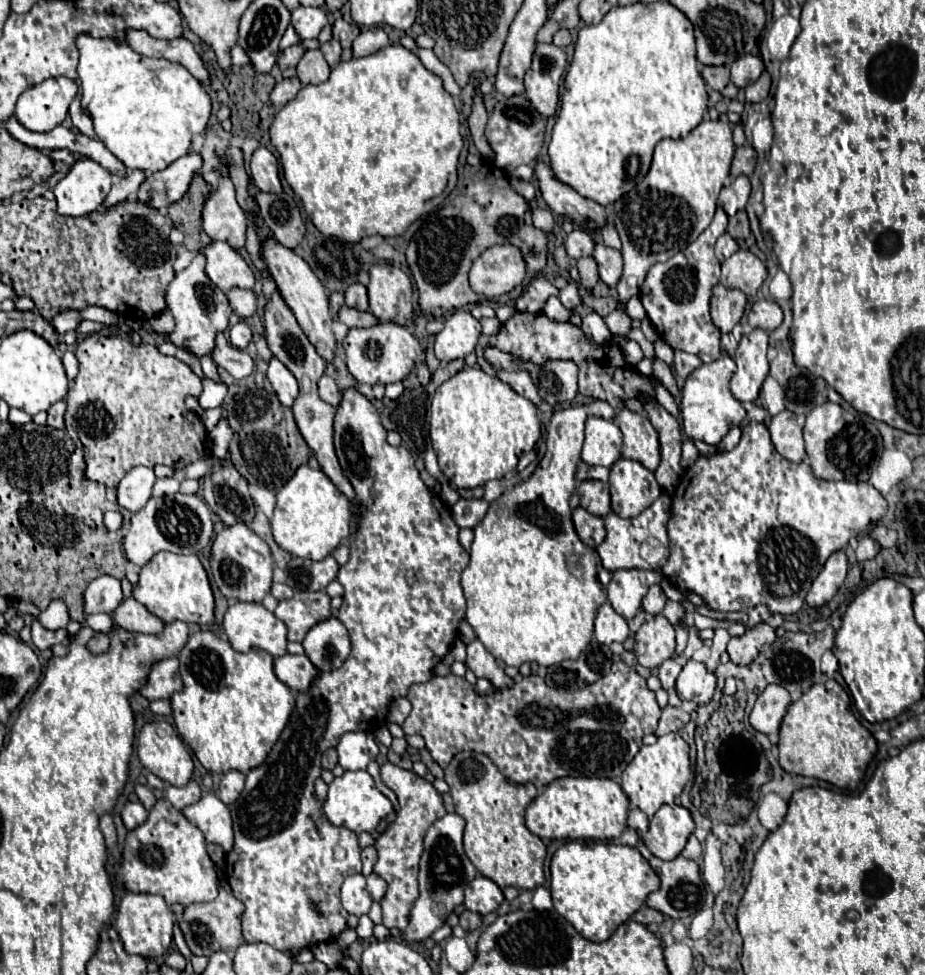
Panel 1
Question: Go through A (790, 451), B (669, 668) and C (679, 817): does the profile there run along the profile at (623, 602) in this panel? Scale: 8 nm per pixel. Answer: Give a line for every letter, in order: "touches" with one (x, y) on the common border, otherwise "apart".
A: apart
B: apart
C: apart

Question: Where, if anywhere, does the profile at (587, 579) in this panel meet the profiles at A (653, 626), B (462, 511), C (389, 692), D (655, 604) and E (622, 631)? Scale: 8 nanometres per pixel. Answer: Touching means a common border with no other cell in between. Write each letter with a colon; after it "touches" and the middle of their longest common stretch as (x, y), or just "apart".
A: apart
B: touches (482, 518)
C: touches (462, 586)
D: apart
E: touches (595, 618)

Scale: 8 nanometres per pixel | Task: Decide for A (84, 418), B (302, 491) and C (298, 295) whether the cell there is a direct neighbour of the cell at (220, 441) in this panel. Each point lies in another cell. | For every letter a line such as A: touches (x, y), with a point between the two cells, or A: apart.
A: touches (208, 443)
B: apart
C: apart

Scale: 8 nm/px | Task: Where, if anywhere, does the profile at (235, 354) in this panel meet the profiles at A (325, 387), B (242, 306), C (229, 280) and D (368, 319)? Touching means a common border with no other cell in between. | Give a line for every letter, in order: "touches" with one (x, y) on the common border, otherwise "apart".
A: apart
B: apart
C: apart
D: apart

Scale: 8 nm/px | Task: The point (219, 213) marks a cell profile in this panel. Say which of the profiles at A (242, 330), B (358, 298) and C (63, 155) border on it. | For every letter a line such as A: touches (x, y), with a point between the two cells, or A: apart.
A: apart
B: apart
C: apart

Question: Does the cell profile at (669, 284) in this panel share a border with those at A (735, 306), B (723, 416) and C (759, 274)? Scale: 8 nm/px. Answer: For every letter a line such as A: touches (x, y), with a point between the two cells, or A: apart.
A: touches (709, 309)
B: touches (712, 360)
C: touches (720, 272)

